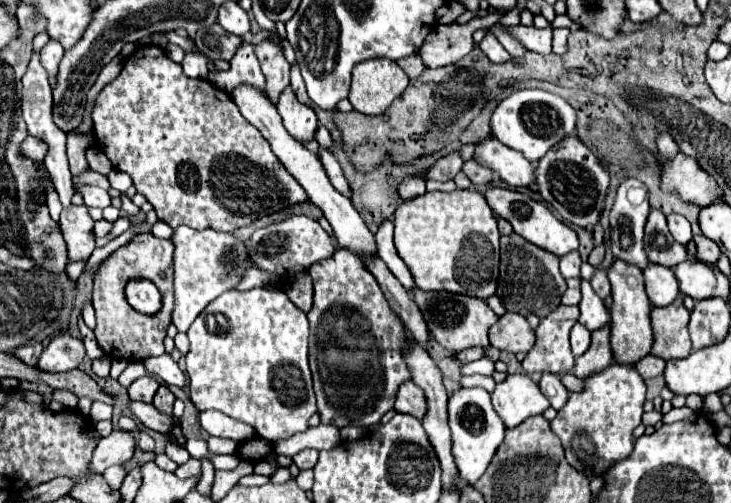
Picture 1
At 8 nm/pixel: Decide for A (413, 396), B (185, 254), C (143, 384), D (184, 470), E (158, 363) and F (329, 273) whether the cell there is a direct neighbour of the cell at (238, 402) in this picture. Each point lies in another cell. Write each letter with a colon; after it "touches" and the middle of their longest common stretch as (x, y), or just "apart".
A: apart
B: touches (206, 306)
C: apart
D: apart
E: touches (187, 380)
F: touches (308, 363)

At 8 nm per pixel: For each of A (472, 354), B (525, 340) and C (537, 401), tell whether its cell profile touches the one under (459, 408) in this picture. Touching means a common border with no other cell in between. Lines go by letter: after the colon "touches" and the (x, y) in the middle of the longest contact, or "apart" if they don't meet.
A: apart
B: apart
C: touches (496, 412)

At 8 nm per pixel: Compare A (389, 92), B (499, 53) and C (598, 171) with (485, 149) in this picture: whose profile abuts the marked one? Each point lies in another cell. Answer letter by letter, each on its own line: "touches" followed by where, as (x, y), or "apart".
A: apart
B: apart
C: touches (534, 174)

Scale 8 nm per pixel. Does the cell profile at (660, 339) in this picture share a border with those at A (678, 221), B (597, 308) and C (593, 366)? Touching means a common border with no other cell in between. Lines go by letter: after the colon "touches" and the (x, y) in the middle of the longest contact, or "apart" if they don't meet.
A: apart
B: apart
C: apart

